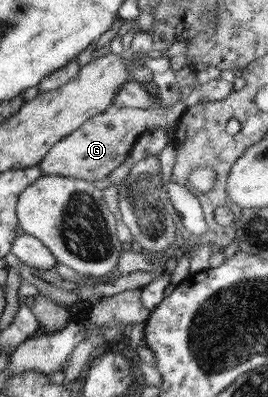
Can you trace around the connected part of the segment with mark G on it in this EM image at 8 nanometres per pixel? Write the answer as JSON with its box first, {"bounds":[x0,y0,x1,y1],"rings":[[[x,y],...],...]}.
{"bounds":[38,99,186,182],"rings":[[[179,99],[170,107],[161,107],[157,103],[147,109],[118,108],[111,105],[103,113],[90,117],[79,129],[55,143],[38,166],[42,175],[59,174],[90,182],[103,179],[127,159],[134,143],[145,131],[153,127],[163,127],[165,130],[175,127],[183,113],[186,113],[186,108],[186,103]]]}

